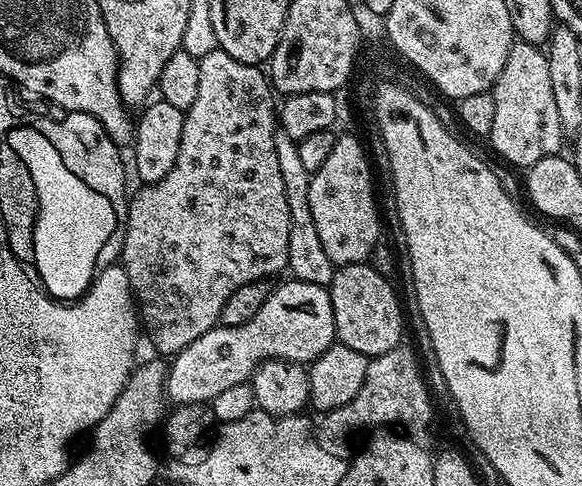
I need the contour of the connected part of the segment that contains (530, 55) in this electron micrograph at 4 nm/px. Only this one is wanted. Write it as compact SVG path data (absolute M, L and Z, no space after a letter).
M512 42L509 57L505 57L505 69L501 69L491 96L495 102L496 115L493 117L489 142L492 149L503 158L500 160L504 164L515 169L526 169L564 150L563 126L557 117L557 104L553 102L549 65L542 46Z

